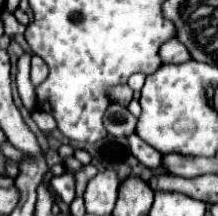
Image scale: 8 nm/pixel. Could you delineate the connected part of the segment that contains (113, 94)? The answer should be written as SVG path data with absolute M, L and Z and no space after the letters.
M122 84L122 86L110 88L108 96L110 96L110 102L116 102L120 106L128 106L128 102L132 100L132 90L126 84Z

